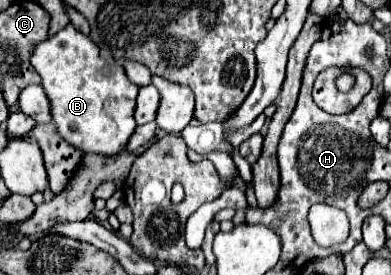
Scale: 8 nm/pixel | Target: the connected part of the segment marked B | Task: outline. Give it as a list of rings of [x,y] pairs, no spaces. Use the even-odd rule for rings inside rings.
[[[72,24],[40,42],[30,62],[40,74],[42,86],[28,86],[22,90],[18,106],[26,116],[34,118],[38,124],[54,120],[58,134],[82,152],[118,156],[126,150],[126,144],[136,128],[134,110],[138,86],[126,78],[120,62],[114,58],[102,58],[100,48]]]

